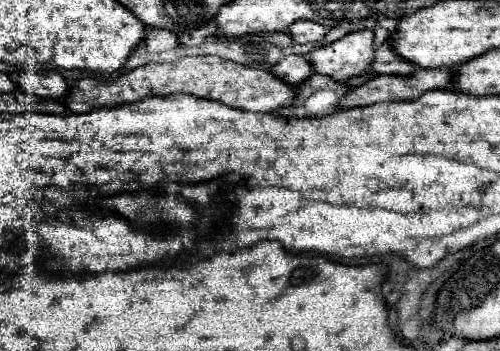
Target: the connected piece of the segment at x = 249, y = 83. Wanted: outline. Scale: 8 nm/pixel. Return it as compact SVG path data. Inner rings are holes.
M183 56L173 62L149 62L115 80L101 80L99 76L79 78L71 84L63 104L73 114L85 114L93 108L121 106L137 102L145 96L169 96L173 92L193 94L197 98L215 100L247 112L275 112L283 106L291 106L295 100L295 88L285 82L277 82L271 72L255 70L231 60L221 60L217 56Z

